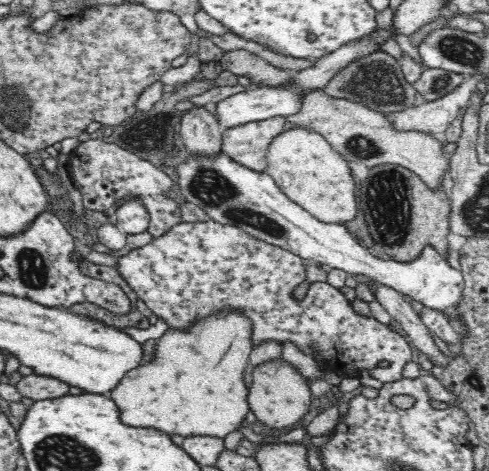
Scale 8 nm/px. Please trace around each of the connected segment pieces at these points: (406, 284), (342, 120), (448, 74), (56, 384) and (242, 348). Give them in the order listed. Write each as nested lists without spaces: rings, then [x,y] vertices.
[[[222,151],[216,155],[189,155],[185,162],[177,164],[175,172],[178,174],[178,188],[185,200],[203,208],[214,222],[237,226],[258,240],[297,254],[308,263],[328,264],[332,268],[340,268],[349,274],[365,275],[392,287],[425,307],[448,314],[457,332],[464,334],[464,325],[460,325],[456,315],[458,298],[462,298],[463,275],[433,246],[424,246],[418,258],[410,262],[375,257],[368,253],[368,248],[362,247],[352,238],[344,225],[318,220],[299,204],[292,202],[266,171],[252,170]]]
[[[322,89],[302,92],[302,104],[296,114],[286,119],[289,125],[305,127],[316,132],[342,155],[350,164],[363,164],[368,169],[378,164],[400,165],[415,172],[430,188],[448,183],[449,156],[442,152],[444,146],[438,136],[422,132],[397,132],[381,111],[346,98],[332,97]]]
[[[431,67],[426,68],[420,79],[412,86],[422,94],[426,101],[432,101],[452,92],[460,86],[465,77],[460,73]]]
[[[36,374],[23,376],[15,387],[22,397],[32,398],[35,401],[66,396],[69,390],[66,382],[60,382],[60,380],[48,378],[48,376],[36,376]]]
[[[216,310],[198,318],[186,328],[168,326],[166,332],[157,338],[154,358],[142,362],[125,374],[122,382],[112,390],[112,398],[120,408],[120,418],[128,426],[148,426],[166,434],[180,436],[217,436],[224,438],[228,432],[238,430],[248,414],[247,394],[244,383],[244,369],[252,352],[252,321],[241,310]]]

